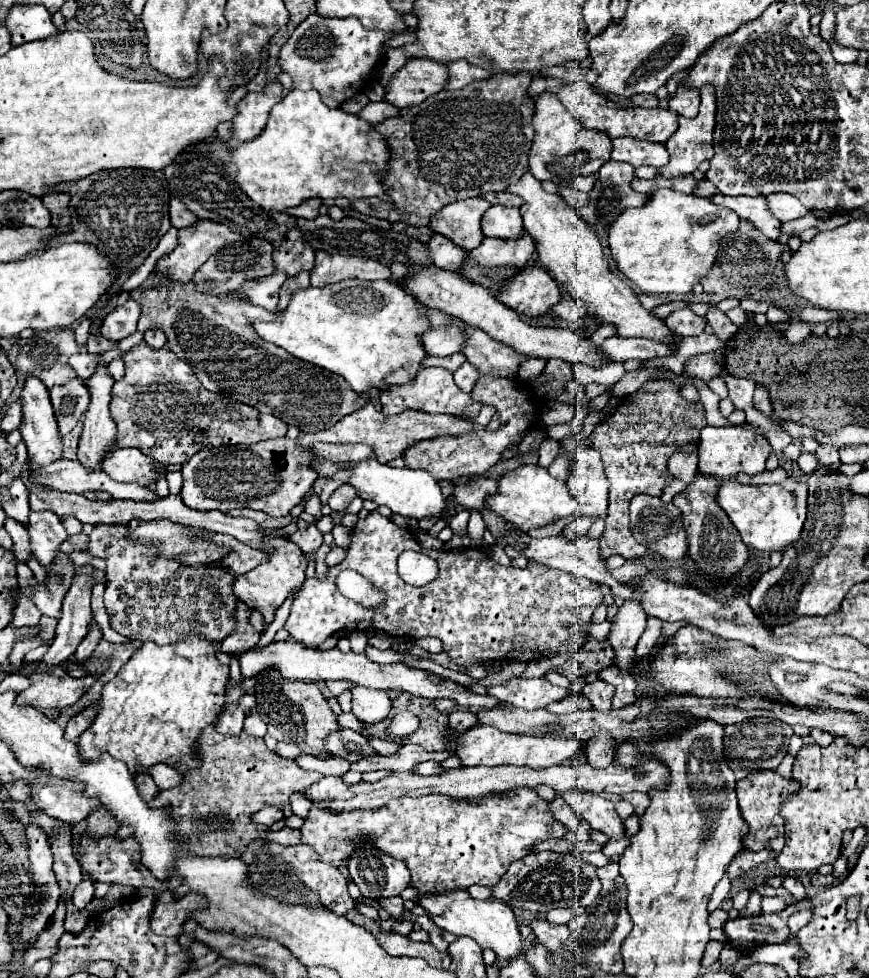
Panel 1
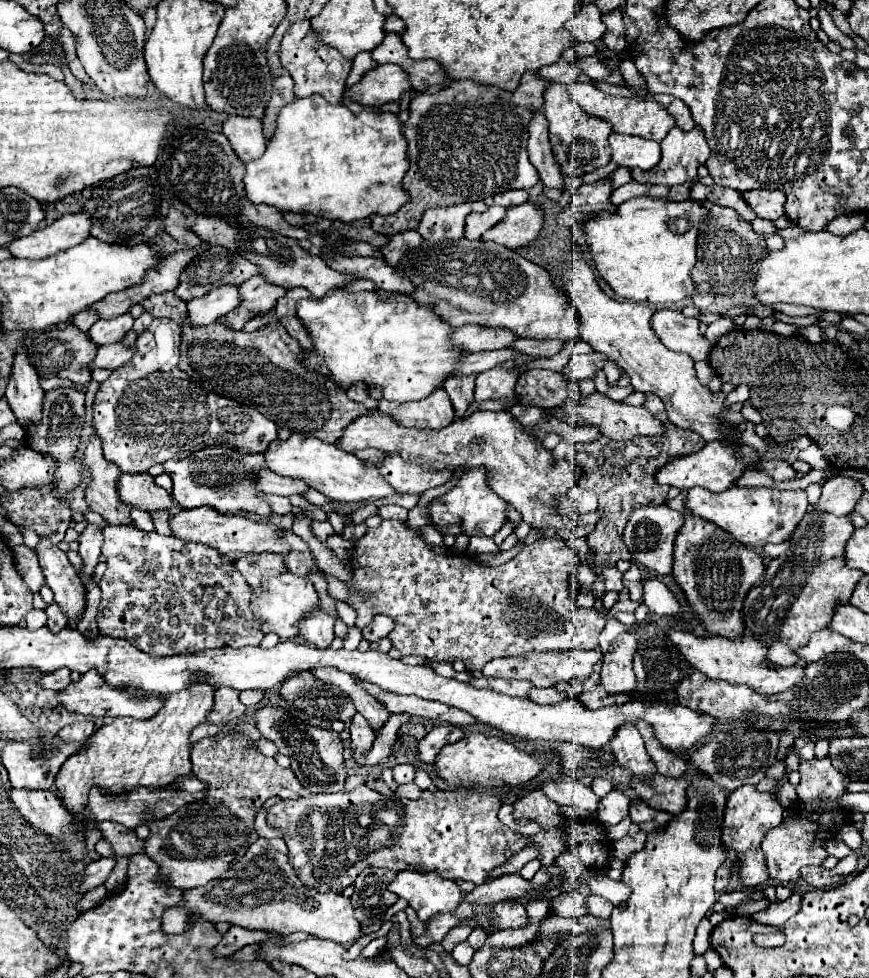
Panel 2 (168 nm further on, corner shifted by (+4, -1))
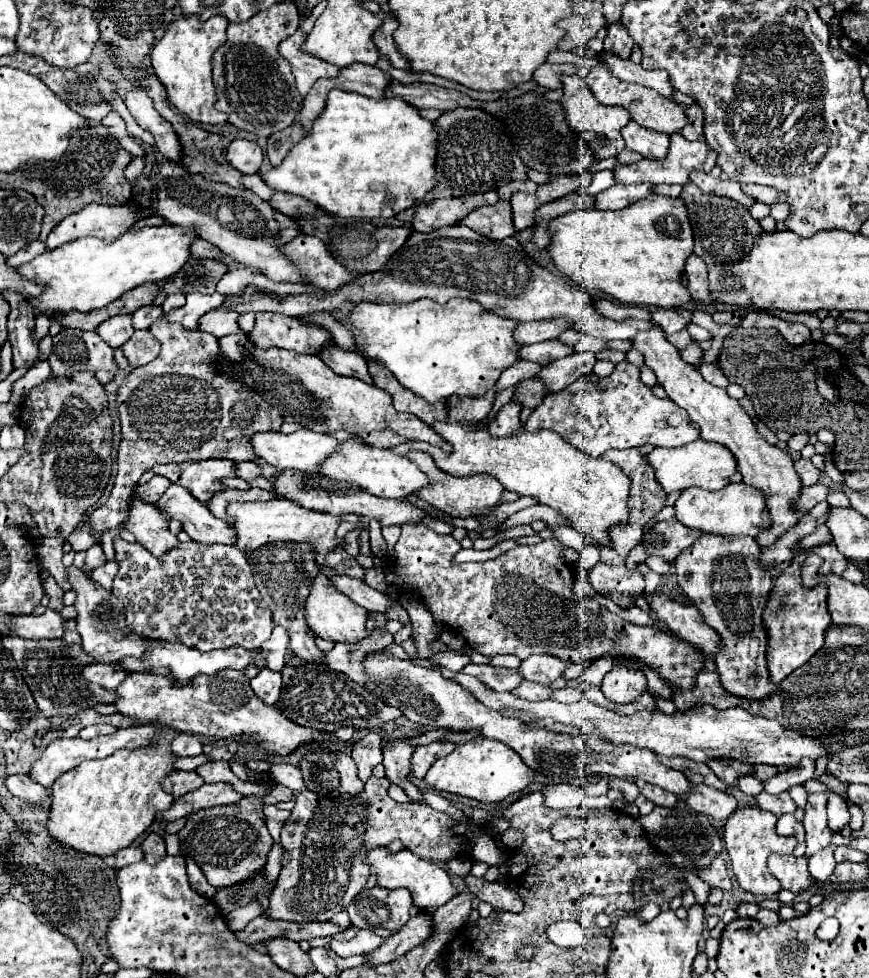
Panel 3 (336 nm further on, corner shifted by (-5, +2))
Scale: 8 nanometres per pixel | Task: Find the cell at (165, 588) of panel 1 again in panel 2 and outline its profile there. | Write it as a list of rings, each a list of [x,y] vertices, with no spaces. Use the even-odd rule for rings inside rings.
[[[106,526],[102,556],[106,556],[108,568],[106,580],[100,584],[102,600],[96,616],[100,634],[124,638],[150,656],[174,656],[224,646],[258,646],[264,638],[260,620],[248,608],[254,596],[252,588],[234,568],[234,562],[220,556],[216,550],[202,544],[184,542],[174,536],[144,532],[136,526]]]

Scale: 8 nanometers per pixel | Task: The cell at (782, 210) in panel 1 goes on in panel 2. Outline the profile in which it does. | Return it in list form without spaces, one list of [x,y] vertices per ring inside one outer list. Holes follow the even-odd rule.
[[[752,190],[744,192],[744,198],[760,218],[774,222],[784,214],[786,194],[782,194],[780,190]]]

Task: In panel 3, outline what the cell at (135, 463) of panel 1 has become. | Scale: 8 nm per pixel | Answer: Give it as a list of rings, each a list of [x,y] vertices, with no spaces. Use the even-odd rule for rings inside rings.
[[[171,485],[157,505],[163,507],[165,519],[181,521],[193,541],[203,545],[235,545],[235,529],[227,521],[213,517],[205,503],[199,503],[181,485]]]

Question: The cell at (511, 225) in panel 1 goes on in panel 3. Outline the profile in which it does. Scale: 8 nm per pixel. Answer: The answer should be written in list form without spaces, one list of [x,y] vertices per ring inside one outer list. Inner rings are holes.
[[[497,201],[491,207],[479,207],[471,211],[471,215],[467,215],[467,219],[463,219],[461,225],[471,227],[473,231],[489,239],[505,239],[515,235],[509,201]]]

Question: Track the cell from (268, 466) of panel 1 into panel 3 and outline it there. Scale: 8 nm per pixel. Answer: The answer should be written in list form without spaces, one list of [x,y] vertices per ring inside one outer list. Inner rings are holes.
[[[207,459],[207,461],[189,461],[189,463],[169,463],[151,469],[155,475],[167,477],[171,483],[177,483],[189,493],[207,503],[217,489],[221,489],[223,477],[235,477],[235,463],[225,459]]]

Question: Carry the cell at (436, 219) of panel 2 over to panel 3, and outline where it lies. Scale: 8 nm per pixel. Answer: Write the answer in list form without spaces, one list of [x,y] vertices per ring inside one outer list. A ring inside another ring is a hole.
[[[485,191],[479,195],[461,195],[449,199],[433,199],[431,203],[419,203],[415,209],[413,229],[427,233],[439,227],[455,225],[473,209],[483,205],[495,205],[499,201],[497,191]]]

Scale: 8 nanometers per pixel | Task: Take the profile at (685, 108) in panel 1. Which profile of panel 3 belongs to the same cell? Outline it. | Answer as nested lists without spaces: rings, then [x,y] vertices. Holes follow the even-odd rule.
[[[699,105],[687,107],[687,125],[679,131],[687,141],[703,139],[703,109]]]

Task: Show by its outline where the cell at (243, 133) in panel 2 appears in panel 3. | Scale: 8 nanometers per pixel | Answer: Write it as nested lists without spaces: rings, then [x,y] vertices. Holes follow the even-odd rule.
[[[235,139],[225,147],[227,161],[233,169],[241,173],[257,173],[263,163],[263,151],[257,143],[249,143],[247,139]]]

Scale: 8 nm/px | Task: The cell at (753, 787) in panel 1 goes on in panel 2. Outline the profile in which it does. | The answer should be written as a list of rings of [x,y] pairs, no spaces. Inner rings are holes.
[[[742,786],[728,796],[724,822],[722,822],[722,842],[726,848],[734,850],[740,858],[740,878],[744,886],[758,886],[768,880],[766,862],[762,854],[762,838],[766,832],[782,822],[782,804],[770,792],[758,792],[756,786]]]

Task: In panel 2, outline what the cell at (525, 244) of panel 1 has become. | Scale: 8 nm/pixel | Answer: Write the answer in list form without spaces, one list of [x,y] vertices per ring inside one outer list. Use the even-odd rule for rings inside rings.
[[[526,202],[508,208],[506,218],[498,226],[490,228],[482,236],[482,240],[496,242],[500,246],[506,246],[508,250],[518,250],[530,246],[538,238],[540,230],[542,230],[542,210],[536,204]]]

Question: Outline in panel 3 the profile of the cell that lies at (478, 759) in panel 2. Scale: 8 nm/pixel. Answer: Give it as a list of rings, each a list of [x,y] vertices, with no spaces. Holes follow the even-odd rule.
[[[475,737],[463,745],[457,745],[447,757],[435,761],[423,781],[435,791],[455,793],[481,803],[499,803],[511,793],[525,789],[533,781],[533,771],[505,743],[487,737]]]

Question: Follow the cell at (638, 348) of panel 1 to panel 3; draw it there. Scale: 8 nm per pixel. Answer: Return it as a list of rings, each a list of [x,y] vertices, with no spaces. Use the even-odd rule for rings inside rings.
[[[577,351],[577,353],[569,355],[569,357],[563,357],[559,361],[553,361],[549,365],[541,367],[537,377],[547,383],[549,393],[557,393],[557,391],[563,391],[563,387],[567,387],[571,381],[591,373],[593,363],[595,363],[593,353]]]

